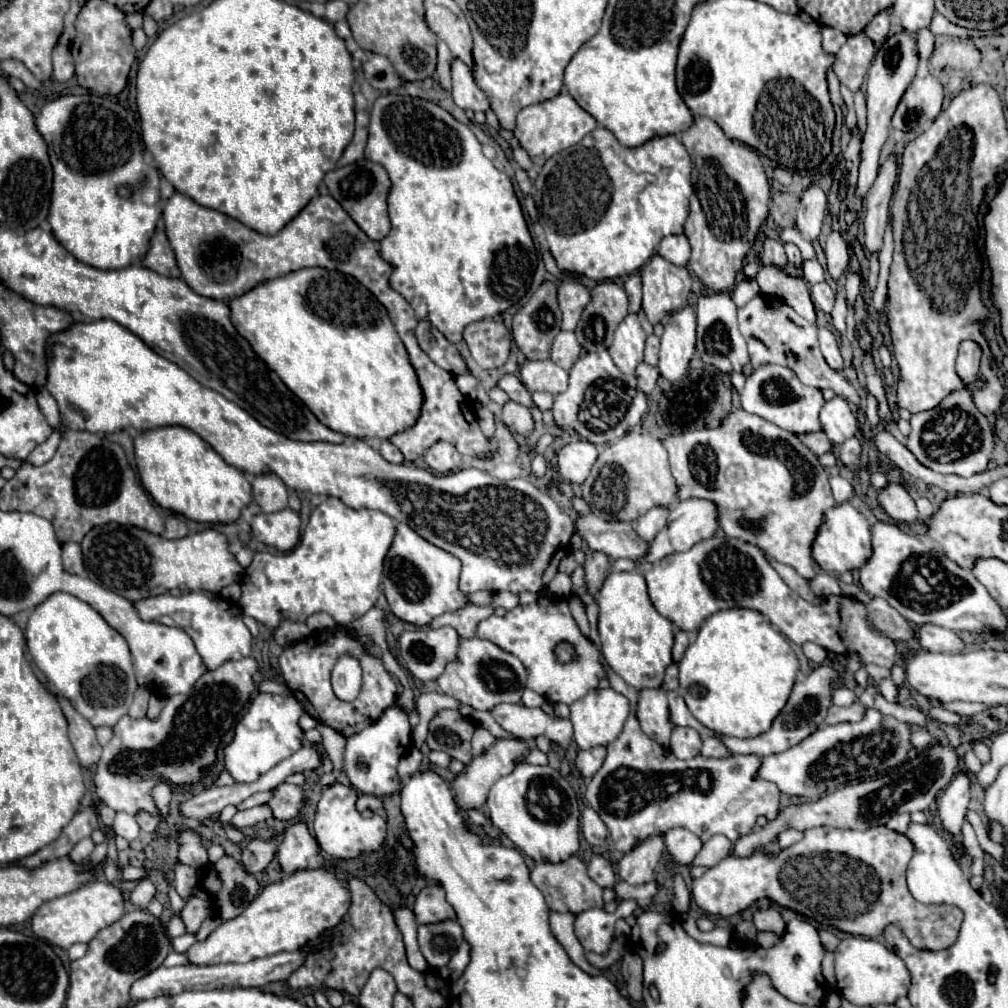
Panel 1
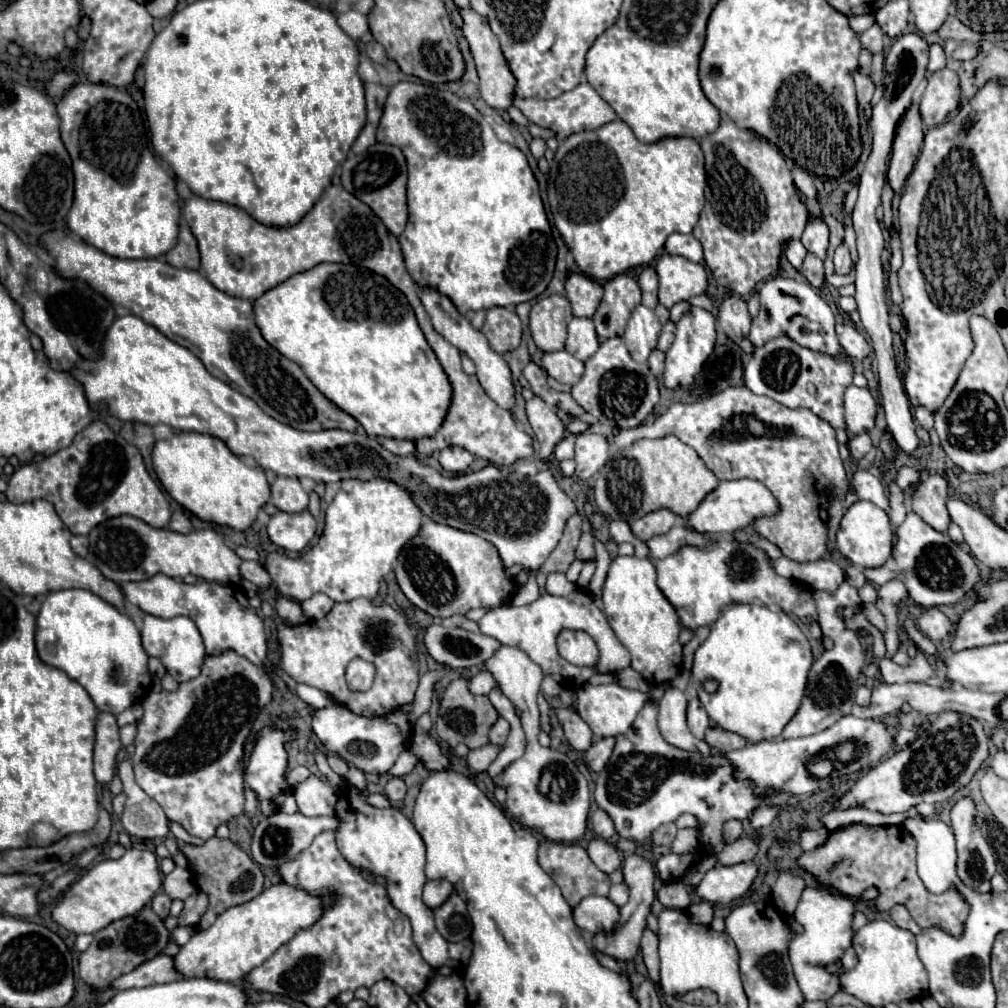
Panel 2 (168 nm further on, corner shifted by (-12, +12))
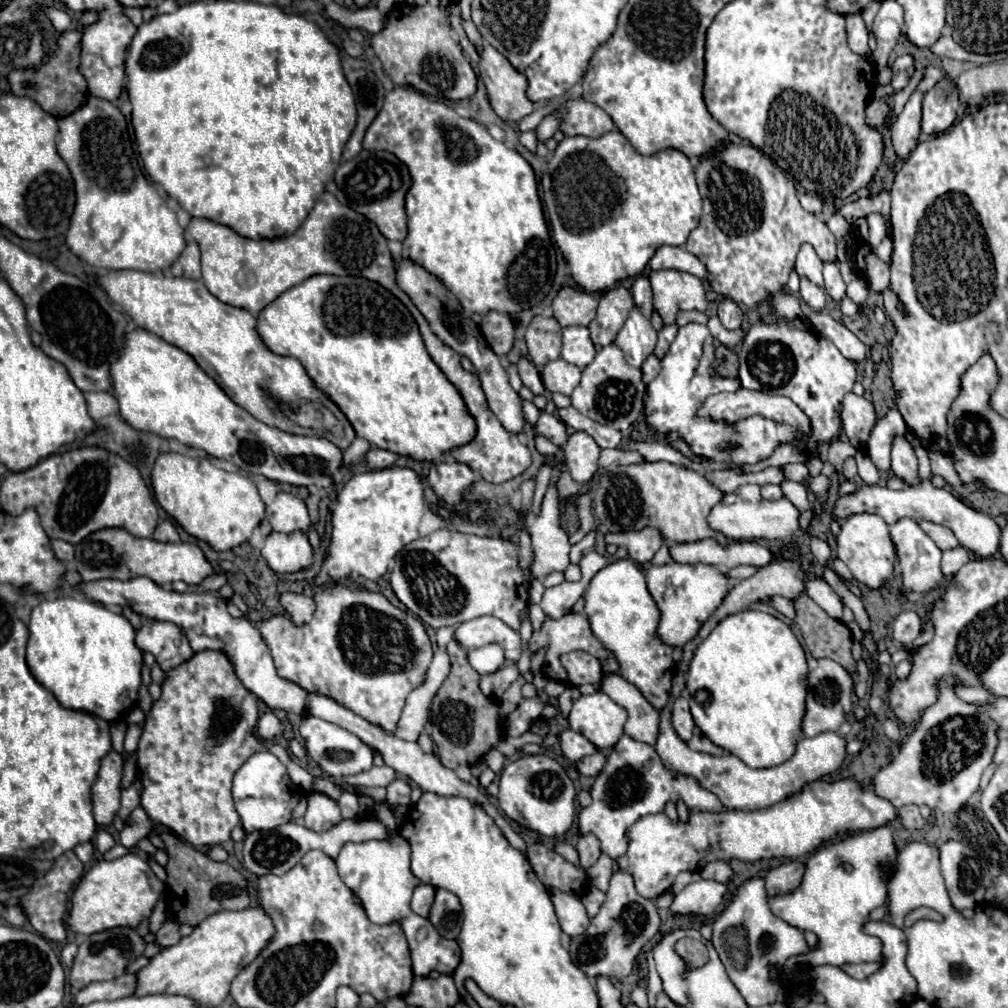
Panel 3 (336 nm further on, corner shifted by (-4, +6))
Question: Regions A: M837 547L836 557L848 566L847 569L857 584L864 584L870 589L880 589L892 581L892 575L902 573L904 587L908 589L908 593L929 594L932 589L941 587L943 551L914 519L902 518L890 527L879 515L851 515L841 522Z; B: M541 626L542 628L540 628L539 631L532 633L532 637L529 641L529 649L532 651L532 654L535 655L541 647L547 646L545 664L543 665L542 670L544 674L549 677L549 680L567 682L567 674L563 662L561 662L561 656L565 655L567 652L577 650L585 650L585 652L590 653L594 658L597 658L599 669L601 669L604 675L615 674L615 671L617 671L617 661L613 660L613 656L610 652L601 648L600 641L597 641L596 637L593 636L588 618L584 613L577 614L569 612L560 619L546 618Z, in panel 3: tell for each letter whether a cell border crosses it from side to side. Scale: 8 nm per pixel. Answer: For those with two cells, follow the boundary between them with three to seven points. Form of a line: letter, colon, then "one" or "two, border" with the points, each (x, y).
A: two, border (890, 527), (890, 538), (896, 552), (896, 562), (894, 564), (896, 573)
B: one

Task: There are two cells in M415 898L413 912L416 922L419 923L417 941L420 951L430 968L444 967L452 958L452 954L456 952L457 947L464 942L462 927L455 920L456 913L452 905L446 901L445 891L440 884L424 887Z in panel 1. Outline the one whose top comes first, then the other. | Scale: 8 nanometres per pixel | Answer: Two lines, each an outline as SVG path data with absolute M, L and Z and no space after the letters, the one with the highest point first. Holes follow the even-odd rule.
M440 884L424 887L415 898L413 912L419 924L439 923L445 919L455 920L456 913L446 901L445 891Z
M445 919L439 923L419 924L417 941L430 968L440 968L452 958L463 940L463 930L457 920Z

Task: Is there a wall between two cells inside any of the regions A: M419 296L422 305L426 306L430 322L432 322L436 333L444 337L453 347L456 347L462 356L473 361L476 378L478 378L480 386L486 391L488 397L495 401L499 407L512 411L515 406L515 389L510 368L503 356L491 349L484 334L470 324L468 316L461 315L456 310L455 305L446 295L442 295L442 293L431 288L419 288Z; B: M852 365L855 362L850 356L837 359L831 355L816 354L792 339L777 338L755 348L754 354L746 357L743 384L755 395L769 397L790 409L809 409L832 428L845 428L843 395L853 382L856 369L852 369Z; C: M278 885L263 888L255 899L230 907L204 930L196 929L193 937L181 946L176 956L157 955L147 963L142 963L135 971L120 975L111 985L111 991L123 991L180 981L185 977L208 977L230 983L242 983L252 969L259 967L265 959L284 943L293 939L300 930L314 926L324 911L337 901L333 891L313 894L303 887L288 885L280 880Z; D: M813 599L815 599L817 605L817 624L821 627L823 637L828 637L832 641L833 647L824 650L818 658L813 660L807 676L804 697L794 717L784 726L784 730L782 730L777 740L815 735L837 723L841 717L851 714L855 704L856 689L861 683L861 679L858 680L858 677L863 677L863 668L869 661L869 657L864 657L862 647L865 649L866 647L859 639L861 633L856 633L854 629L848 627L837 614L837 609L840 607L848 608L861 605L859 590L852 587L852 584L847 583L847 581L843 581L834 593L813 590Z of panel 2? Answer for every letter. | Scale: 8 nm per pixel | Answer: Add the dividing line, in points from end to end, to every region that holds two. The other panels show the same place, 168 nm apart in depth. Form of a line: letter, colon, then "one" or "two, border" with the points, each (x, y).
A: one
B: one
C: two, border (173, 956), (175, 966), (186, 976)
D: one

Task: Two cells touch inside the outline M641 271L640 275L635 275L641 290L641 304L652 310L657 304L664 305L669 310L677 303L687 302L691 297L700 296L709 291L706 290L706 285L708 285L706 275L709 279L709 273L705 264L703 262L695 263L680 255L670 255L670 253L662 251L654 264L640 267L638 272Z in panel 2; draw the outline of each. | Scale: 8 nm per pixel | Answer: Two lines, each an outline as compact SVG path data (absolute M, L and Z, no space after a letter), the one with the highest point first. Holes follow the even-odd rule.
M665 251L660 252L657 256L657 260L654 262L657 277L659 279L658 288L658 302L664 305L666 309L671 309L673 305L681 303L682 301L687 302L691 297L700 296L702 294L708 293L706 290L706 275L709 279L708 268L703 262L695 263L682 257L680 255L670 255Z
M647 264L646 266L640 267L638 272L640 275L635 275L638 285L641 290L641 304L645 307L655 309L658 302L658 288L659 279L656 274L654 264Z

